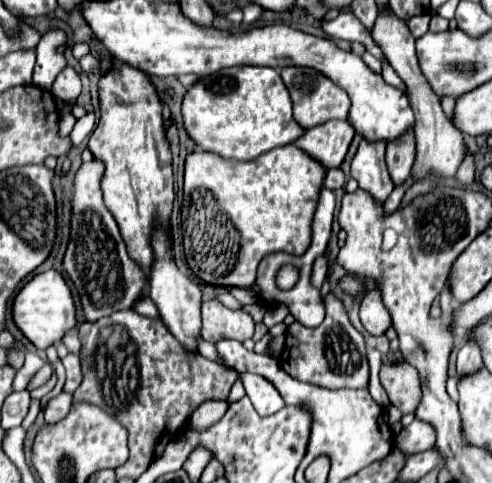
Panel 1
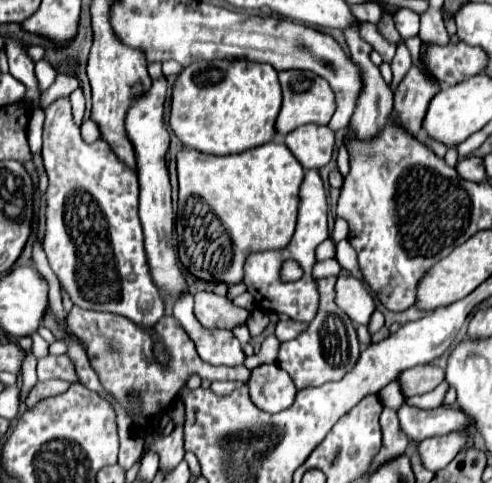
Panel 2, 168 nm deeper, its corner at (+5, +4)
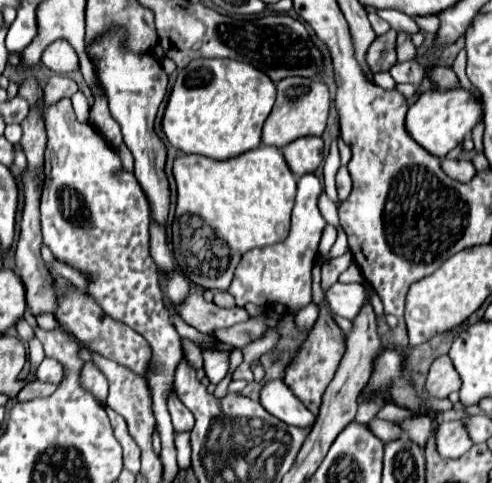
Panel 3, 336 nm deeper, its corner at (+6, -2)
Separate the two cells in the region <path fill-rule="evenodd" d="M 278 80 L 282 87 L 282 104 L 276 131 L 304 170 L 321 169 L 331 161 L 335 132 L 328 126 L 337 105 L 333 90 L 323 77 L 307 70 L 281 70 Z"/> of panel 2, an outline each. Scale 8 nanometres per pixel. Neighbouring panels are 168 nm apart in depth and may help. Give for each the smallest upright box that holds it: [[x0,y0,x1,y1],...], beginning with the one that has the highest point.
[[276,70,337,138],[280,124,335,170]]

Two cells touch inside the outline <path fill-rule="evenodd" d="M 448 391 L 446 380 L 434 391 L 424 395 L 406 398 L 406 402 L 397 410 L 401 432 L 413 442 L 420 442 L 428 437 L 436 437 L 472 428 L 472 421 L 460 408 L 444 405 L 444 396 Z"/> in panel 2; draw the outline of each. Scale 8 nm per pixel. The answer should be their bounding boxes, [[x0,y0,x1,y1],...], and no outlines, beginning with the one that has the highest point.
[[406,380,448,410],[396,402,472,442]]

